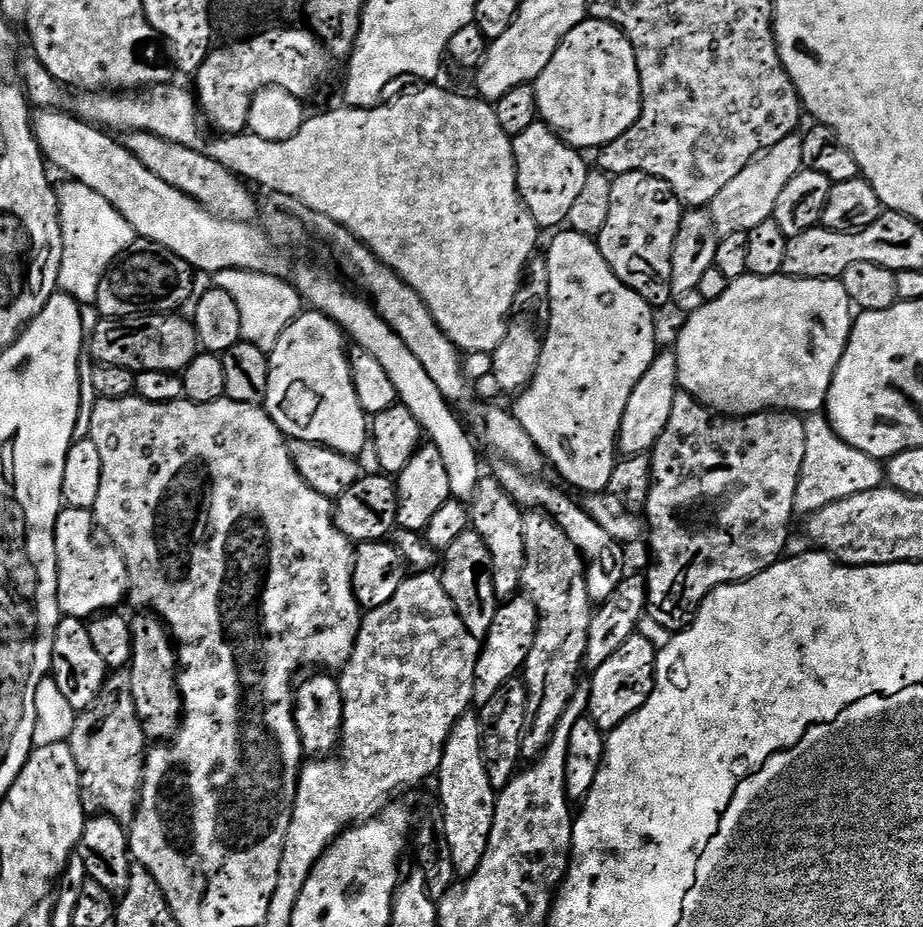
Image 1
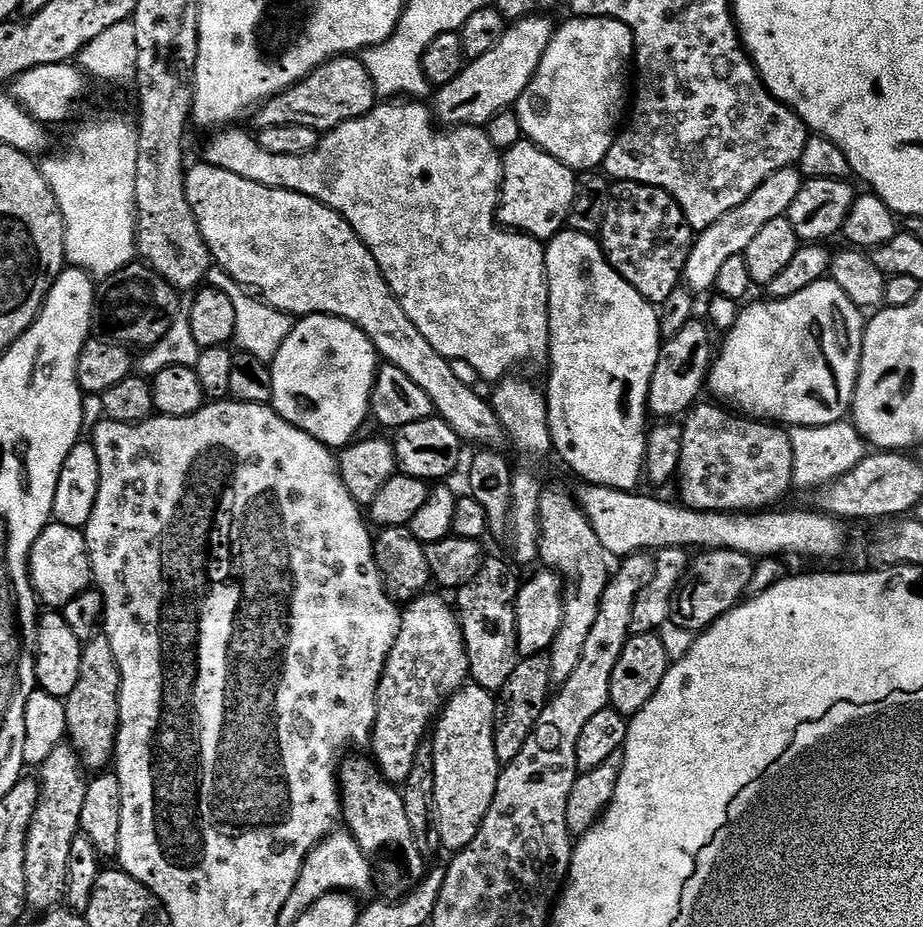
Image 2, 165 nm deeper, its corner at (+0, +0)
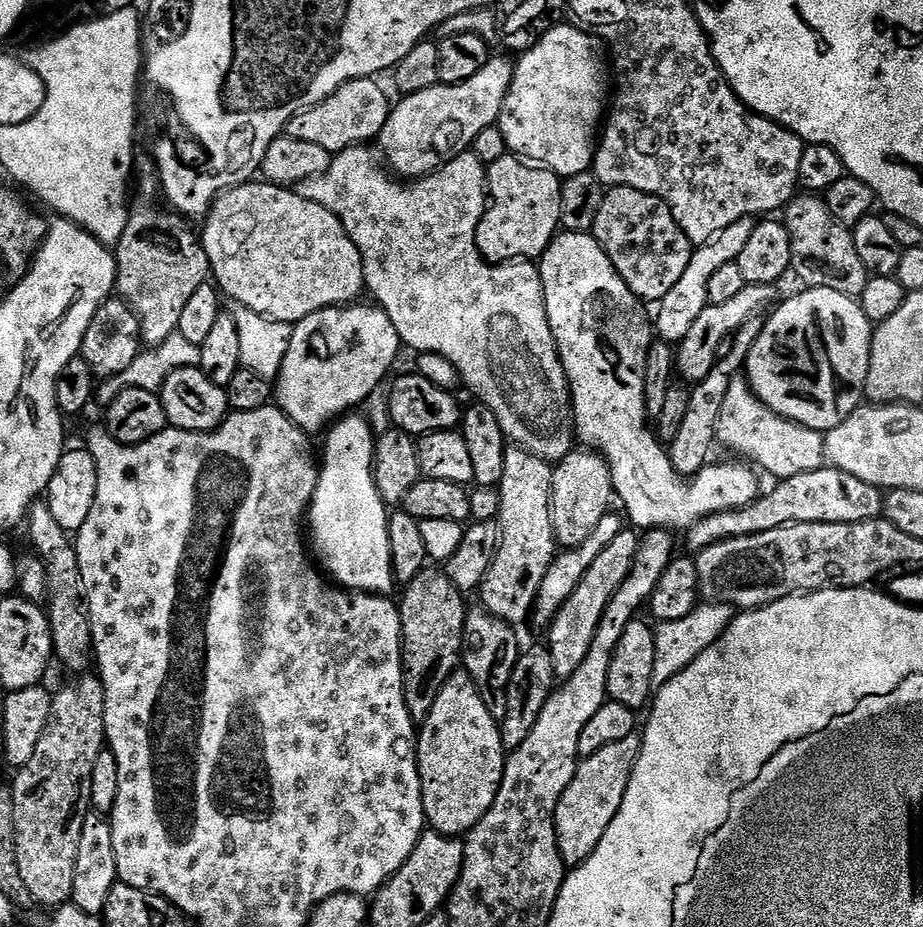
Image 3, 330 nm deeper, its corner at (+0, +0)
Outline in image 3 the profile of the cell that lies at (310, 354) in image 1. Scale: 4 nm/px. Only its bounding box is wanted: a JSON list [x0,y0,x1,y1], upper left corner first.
[274,302,402,434]

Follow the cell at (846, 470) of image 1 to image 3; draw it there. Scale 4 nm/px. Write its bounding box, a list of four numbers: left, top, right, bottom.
[716,375,825,481]

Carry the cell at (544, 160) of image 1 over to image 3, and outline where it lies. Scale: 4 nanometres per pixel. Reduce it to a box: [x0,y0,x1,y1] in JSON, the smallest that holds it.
[476,154,561,264]

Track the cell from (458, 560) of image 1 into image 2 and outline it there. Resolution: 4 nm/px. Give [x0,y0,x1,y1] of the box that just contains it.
[454,559,521,694]

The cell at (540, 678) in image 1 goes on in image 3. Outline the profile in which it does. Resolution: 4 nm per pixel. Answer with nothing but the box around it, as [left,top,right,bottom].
[552,450,613,549]

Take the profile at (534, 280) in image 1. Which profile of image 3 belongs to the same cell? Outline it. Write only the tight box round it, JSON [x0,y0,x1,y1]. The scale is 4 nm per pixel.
[482,446,558,626]

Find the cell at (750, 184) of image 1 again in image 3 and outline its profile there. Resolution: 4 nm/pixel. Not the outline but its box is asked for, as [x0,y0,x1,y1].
[654,219,753,346]

